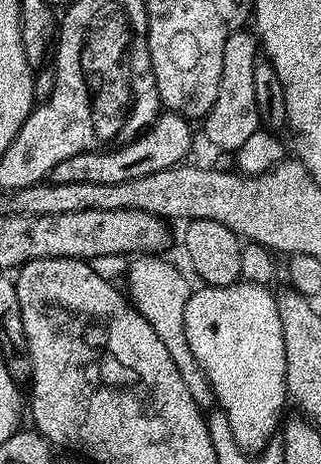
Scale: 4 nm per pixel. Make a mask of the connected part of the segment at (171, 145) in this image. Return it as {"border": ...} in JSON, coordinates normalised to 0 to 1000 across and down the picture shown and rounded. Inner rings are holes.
{"border":[[[505,241],[449,287],[430,287],[424,295],[377,308],[368,321],[287,321],[221,334],[221,343],[196,343],[196,351],[171,351],[150,388],[165,394],[383,394],[396,386],[433,386],[445,377],[526,364],[536,356],[561,356],[586,341],[576,336],[601,313],[589,269],[592,263],[551,244]]]}

